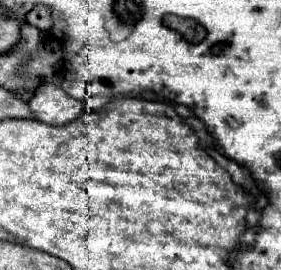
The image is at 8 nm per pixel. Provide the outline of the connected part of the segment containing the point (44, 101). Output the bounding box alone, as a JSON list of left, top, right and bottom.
[29,85,83,125]

